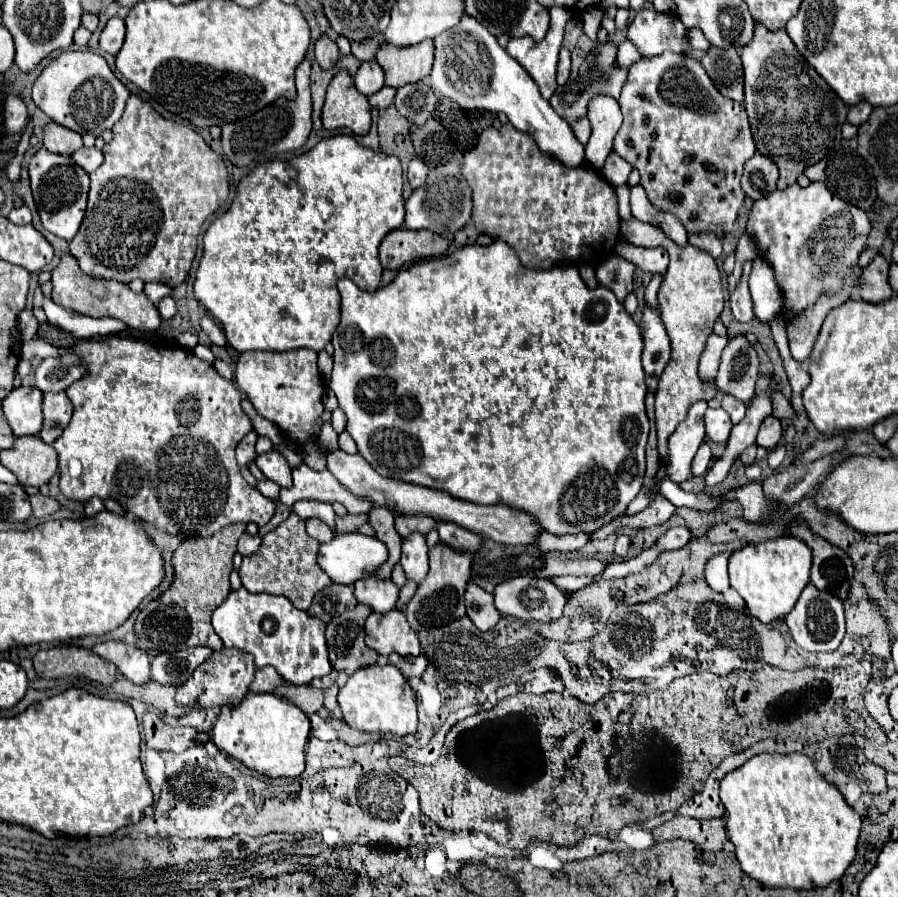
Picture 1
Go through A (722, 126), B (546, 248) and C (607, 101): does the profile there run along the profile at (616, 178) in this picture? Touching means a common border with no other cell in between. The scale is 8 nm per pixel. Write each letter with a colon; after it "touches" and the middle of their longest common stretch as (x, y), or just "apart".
A: touches (623, 158)
B: touches (606, 179)
C: touches (605, 160)

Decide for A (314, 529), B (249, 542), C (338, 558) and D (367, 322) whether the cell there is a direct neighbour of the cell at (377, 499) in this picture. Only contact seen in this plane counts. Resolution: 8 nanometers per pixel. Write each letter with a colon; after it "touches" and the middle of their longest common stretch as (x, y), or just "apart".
A: apart
B: apart
C: apart
D: touches (448, 492)

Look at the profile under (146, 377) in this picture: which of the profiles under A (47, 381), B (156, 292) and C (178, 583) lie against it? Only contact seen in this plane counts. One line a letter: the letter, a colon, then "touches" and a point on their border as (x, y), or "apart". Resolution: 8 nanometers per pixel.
A: touches (81, 363)
B: apart
C: touches (215, 532)

